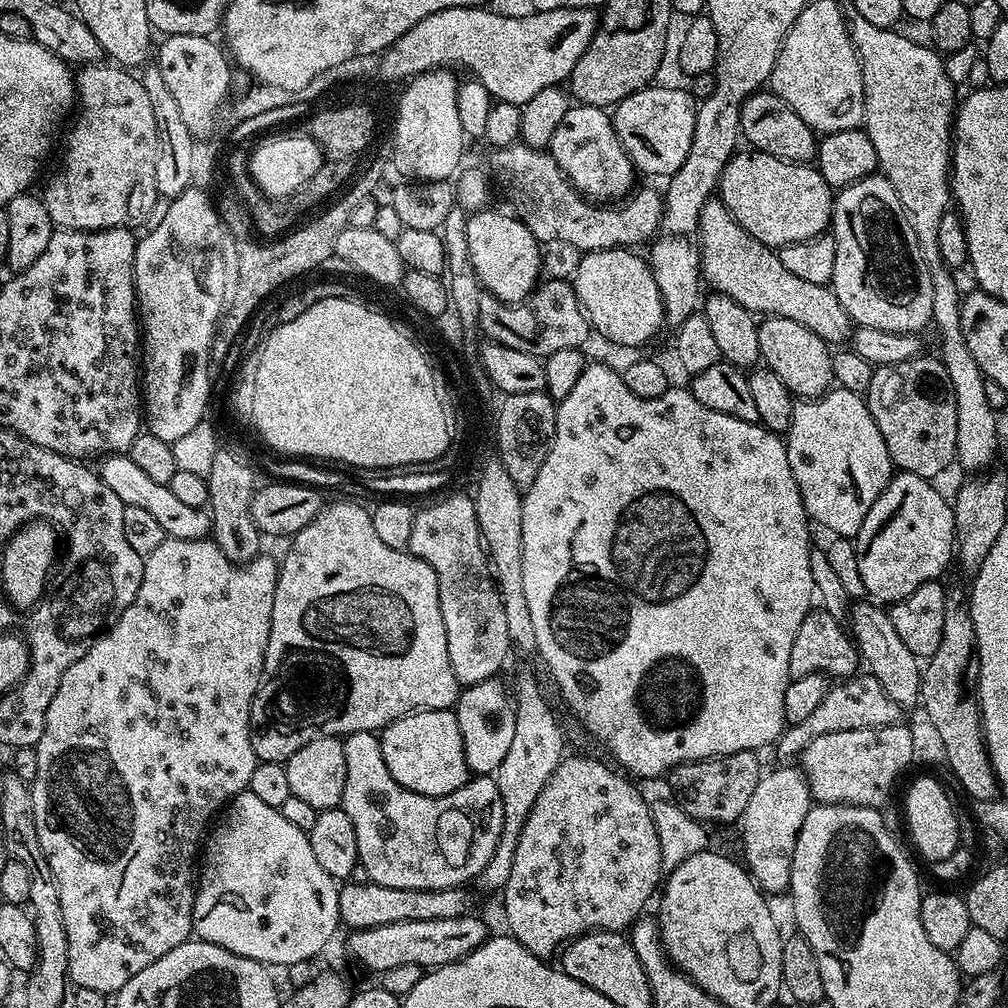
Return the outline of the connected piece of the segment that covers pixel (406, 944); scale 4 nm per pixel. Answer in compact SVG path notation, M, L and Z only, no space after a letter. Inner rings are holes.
M476 914L458 918L434 918L430 922L390 922L390 926L358 928L348 940L348 952L373 974L391 970L394 966L417 964L426 970L453 964L470 954L489 939L490 931Z

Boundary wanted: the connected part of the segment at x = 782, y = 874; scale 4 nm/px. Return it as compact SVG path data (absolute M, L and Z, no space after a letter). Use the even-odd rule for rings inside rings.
M799 767L776 768L773 772L765 771L750 803L740 815L740 844L744 847L743 863L749 876L765 893L789 891L792 883L792 863L794 846L798 842L798 830L806 822L806 814L814 807L812 791L808 789L808 779Z

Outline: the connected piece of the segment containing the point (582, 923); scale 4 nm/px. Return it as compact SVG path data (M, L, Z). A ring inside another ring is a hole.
M565 755L558 770L550 774L550 782L542 786L542 794L538 794L538 802L534 802L534 810L530 810L526 826L522 826L518 850L514 850L514 866L502 897L507 931L530 954L552 958L569 940L588 932L631 929L641 919L640 911L647 906L652 891L654 896L661 887L660 843L649 801L644 801L627 775L612 768L592 756Z

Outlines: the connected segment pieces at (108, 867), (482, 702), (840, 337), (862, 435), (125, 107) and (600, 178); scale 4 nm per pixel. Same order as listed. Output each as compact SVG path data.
M165 538L154 554L144 557L142 586L138 586L134 602L126 606L116 624L92 641L90 650L86 650L86 654L82 654L82 658L78 658L78 662L74 662L74 666L62 674L62 682L58 682L58 690L50 701L50 710L46 710L46 730L42 730L42 738L35 747L38 774L30 787L38 842L56 880L58 898L62 898L62 922L66 926L68 943L68 977L76 988L114 994L126 986L134 974L146 970L150 962L158 962L162 954L170 954L174 946L182 946L193 935L192 911L197 889L194 873L198 868L198 853L214 817L228 801L247 789L250 774L254 774L258 763L254 746L250 746L248 723L252 703L266 672L264 655L270 638L274 590L279 573L277 557L261 554L246 564L235 564L226 558L226 554L222 554L216 541L211 538Z
M503 679L469 684L457 695L454 711L458 718L458 730L462 734L462 746L469 773L476 776L494 774L502 766L502 758L510 751L514 739L516 706L511 695L504 693Z
M710 198L702 206L700 215L700 270L705 285L712 292L721 292L747 312L760 318L777 316L790 318L806 330L814 330L829 346L840 346L854 331L852 319L846 314L842 302L833 294L831 287L818 282L802 282L782 266L779 251L758 242L730 214L719 198Z
M839 386L833 387L823 396L804 398L792 405L792 417L786 433L790 470L794 470L794 482L802 494L804 508L808 511L809 521L821 524L836 538L855 538L870 506L878 502L878 494L886 490L892 481L894 465L882 442L882 434L868 409L867 399L861 393L851 392Z
M97 62L83 65L75 73L76 98L80 117L68 136L60 169L48 180L42 191L42 199L57 229L97 232L103 228L122 228L127 220L140 220L152 212L158 201L156 191L156 159L158 158L158 126L154 122L154 110L146 86L139 75L112 62Z
M581 103L570 106L558 130L554 130L550 151L564 177L585 200L619 202L633 191L637 183L638 173L622 146L620 135L614 130L611 115L598 106Z

